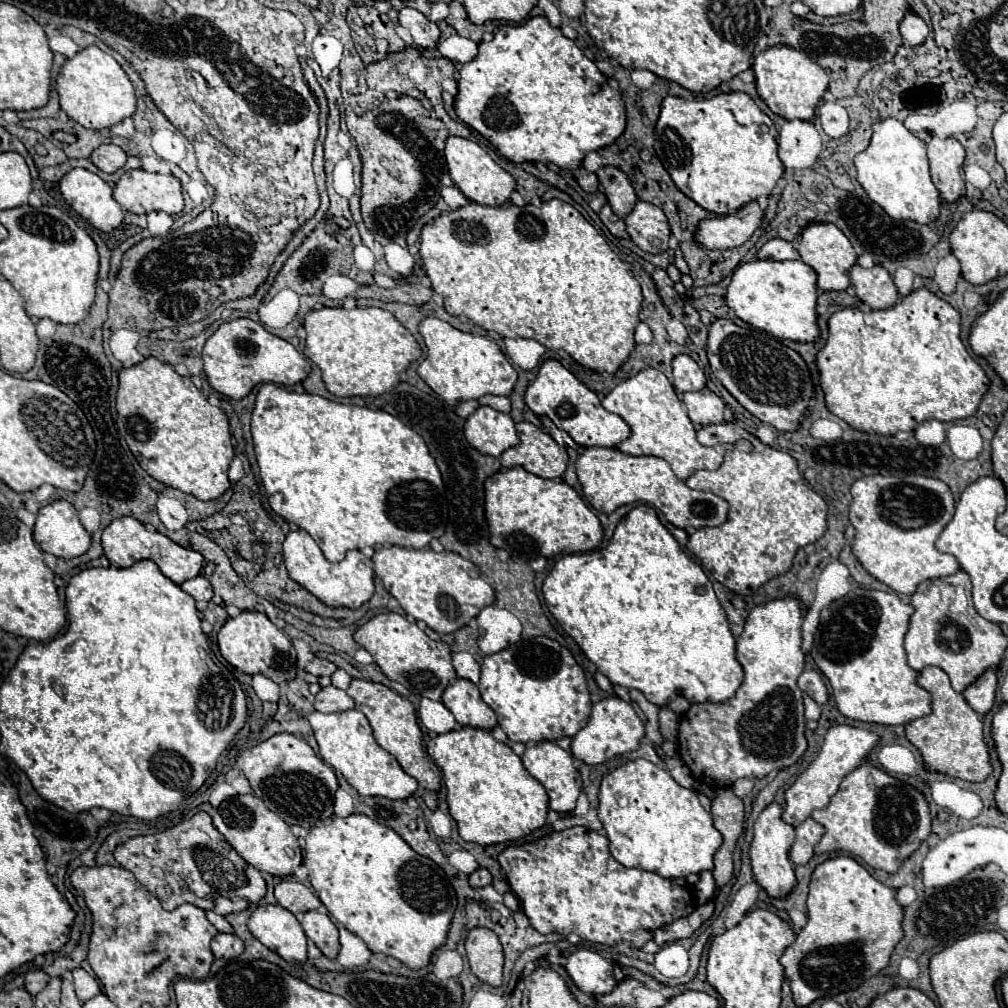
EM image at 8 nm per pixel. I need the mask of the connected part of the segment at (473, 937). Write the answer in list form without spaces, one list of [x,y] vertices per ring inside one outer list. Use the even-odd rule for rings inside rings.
[[[472,928],[466,942],[466,958],[470,962],[470,970],[482,982],[498,988],[502,984],[502,946],[498,936],[488,928]]]

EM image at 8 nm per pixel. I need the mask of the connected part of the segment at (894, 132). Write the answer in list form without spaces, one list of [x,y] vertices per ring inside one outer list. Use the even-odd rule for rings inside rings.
[[[886,118],[872,126],[870,146],[854,158],[858,182],[872,202],[882,206],[894,220],[930,224],[940,216],[940,194],[930,180],[926,144],[916,138],[900,120]]]

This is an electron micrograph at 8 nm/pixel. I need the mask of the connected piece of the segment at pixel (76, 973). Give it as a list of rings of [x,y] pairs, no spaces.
[[[76,968],[76,970],[72,970],[72,976],[74,976],[74,986],[76,986],[76,994],[78,994],[80,1002],[86,1002],[86,1000],[94,998],[96,994],[100,994],[98,980],[94,976],[90,976],[86,970]]]

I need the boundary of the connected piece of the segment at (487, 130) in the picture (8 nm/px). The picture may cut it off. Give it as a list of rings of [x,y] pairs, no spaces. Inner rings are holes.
[[[544,16],[530,18],[524,24],[502,26],[490,42],[480,42],[480,54],[460,66],[454,110],[462,122],[480,132],[510,162],[544,162],[566,170],[576,170],[586,152],[612,144],[626,126],[626,112],[618,88],[574,44],[574,40],[566,38],[560,28],[550,26]]]

